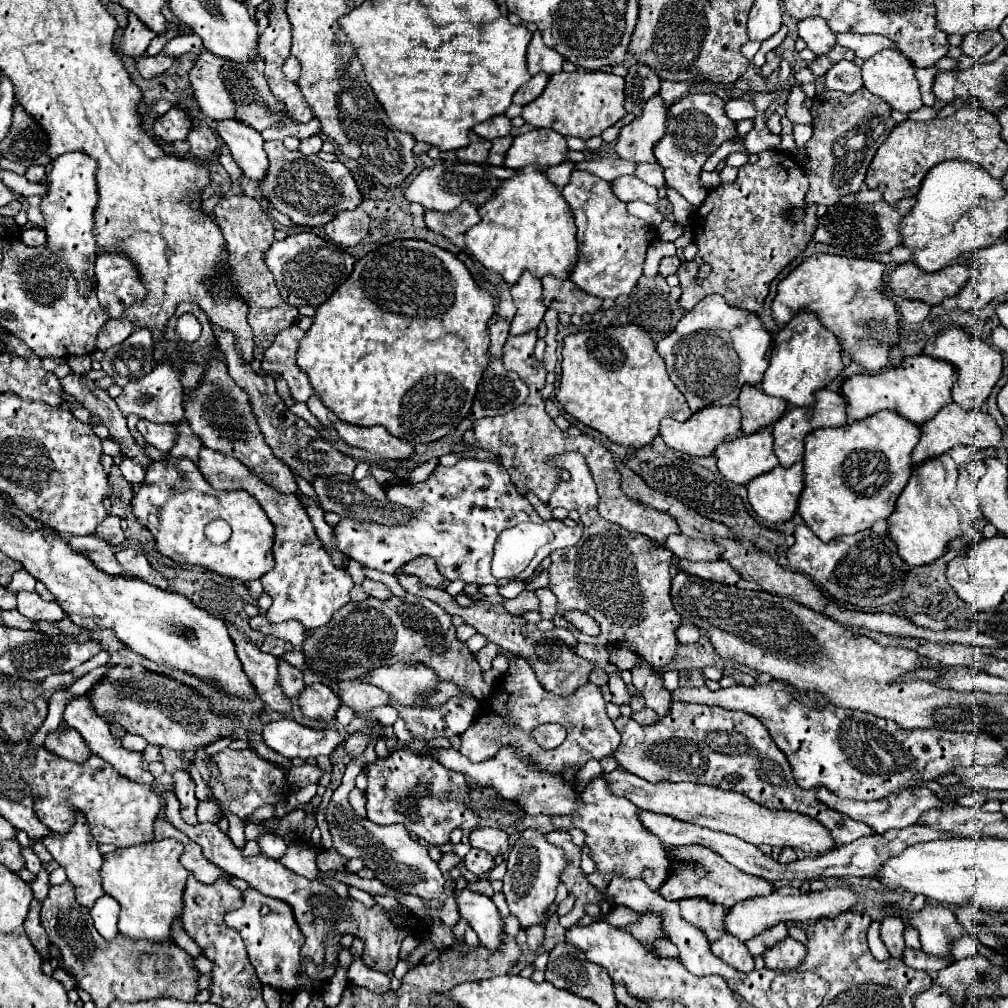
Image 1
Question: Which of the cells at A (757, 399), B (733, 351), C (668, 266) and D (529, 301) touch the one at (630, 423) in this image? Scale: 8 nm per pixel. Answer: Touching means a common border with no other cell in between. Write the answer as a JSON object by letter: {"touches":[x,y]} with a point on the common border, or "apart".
{"A":"apart","B":{"touches":[671,379]},"C":"apart","D":"apart"}

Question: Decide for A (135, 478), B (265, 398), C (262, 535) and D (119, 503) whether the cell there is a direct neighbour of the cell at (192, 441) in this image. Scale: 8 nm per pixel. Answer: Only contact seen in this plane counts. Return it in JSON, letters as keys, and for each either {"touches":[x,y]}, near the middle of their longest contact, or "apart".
{"A":"apart","B":"apart","C":{"touches":[183,457]},"D":"apart"}

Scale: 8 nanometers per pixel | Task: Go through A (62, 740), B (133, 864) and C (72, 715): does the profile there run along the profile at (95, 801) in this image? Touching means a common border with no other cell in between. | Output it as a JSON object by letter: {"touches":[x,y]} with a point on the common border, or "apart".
{"A":{"touches":[64,757]},"B":{"touches":[135,843]},"C":{"touches":[121,772]}}

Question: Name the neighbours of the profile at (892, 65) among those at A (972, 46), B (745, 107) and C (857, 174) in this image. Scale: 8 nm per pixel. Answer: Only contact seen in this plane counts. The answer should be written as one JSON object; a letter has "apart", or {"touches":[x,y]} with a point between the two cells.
{"A":"apart","B":"apart","C":{"touches":[878,97]}}

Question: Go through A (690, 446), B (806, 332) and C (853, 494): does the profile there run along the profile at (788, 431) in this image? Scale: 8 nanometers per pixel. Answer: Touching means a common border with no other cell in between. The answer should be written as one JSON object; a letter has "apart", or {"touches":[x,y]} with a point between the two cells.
{"A":"apart","B":{"touches":[814,401]},"C":{"touches":[818,429]}}

